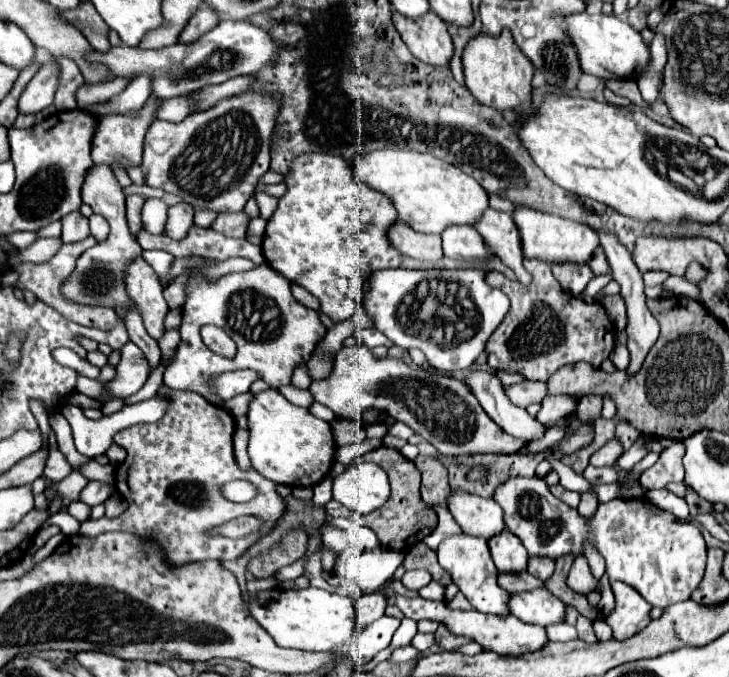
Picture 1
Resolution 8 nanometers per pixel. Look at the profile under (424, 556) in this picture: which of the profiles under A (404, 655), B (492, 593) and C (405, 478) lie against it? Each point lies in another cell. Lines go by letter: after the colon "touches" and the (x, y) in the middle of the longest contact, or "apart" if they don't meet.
A: apart
B: touches (442, 566)
C: touches (413, 545)

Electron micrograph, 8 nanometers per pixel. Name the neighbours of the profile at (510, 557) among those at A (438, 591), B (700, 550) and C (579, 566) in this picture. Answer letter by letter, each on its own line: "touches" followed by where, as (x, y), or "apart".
A: apart
B: touches (519, 539)
C: apart

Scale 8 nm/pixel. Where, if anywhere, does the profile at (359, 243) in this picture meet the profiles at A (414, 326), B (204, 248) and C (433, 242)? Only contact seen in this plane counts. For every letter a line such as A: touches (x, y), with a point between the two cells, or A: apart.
A: touches (354, 298)
B: touches (263, 253)
C: touches (390, 242)

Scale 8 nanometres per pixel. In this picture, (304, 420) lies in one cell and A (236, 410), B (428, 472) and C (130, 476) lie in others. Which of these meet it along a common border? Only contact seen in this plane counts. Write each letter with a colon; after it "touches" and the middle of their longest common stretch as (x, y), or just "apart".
A: touches (249, 404)
B: apart
C: touches (263, 477)

